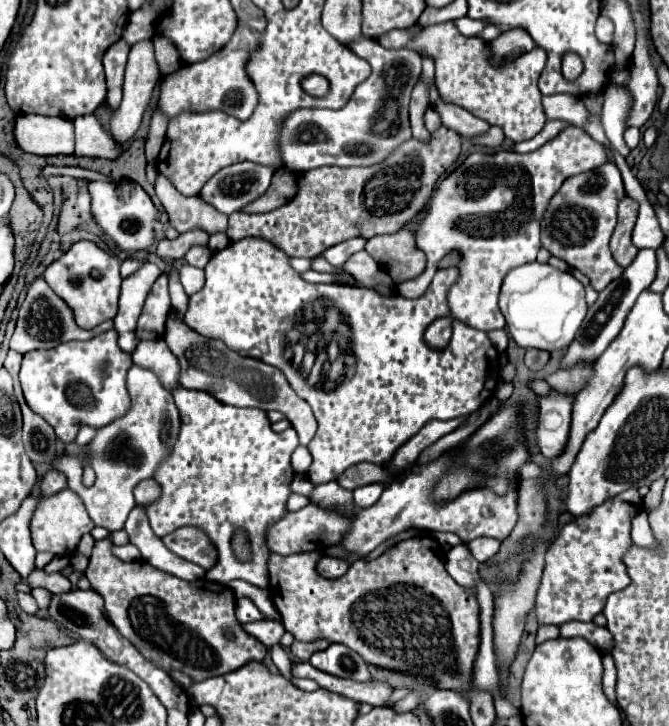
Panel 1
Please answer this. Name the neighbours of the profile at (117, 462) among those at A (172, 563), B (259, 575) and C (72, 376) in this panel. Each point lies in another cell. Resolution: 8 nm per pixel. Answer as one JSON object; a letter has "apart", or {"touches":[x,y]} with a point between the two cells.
{"A":{"touches":[128,516]},"B":{"touches":[175,406]},"C":{"touches":[129,400]}}

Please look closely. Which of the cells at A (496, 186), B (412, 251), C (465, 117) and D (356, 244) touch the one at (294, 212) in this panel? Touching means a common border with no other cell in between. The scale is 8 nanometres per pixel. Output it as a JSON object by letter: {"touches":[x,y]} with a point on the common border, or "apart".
{"A":{"touches":[437,183]},"B":{"touches":[385,234]},"C":{"touches":[454,130]},"D":{"touches":[343,241]}}

